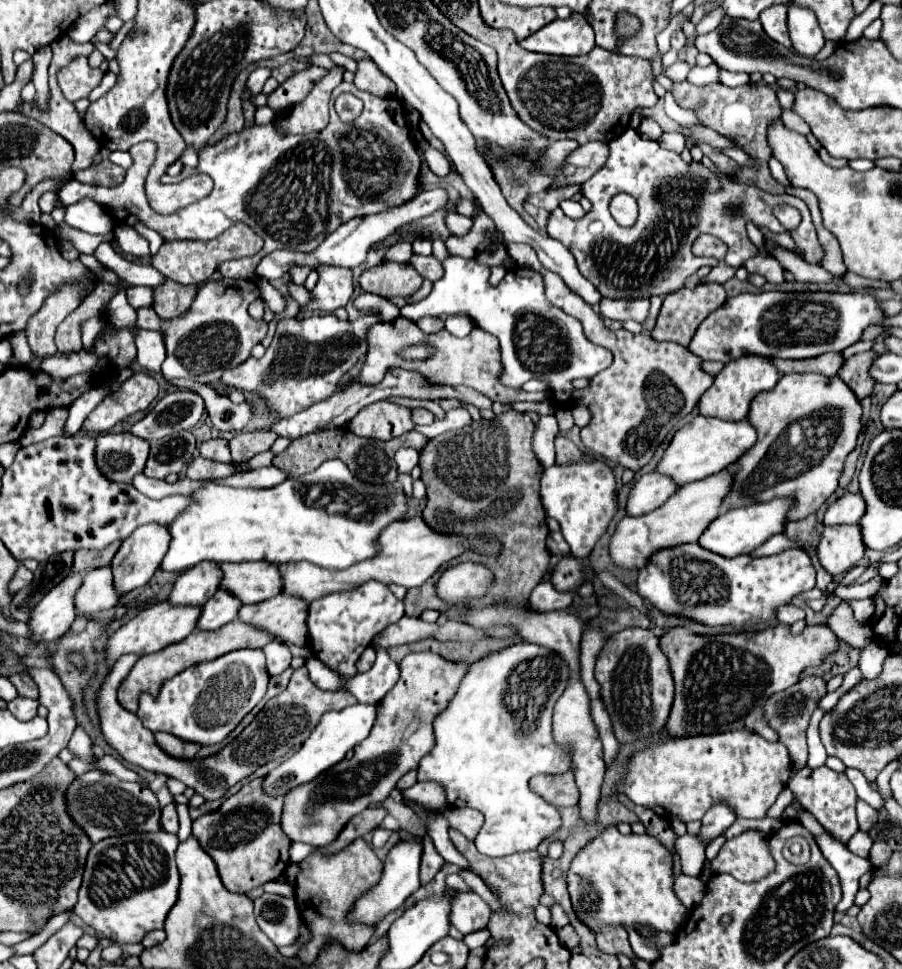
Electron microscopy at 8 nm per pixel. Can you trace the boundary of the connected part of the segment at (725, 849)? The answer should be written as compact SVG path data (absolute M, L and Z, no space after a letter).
M745 830L743 834L727 840L712 861L716 861L720 873L728 873L739 882L757 882L775 868L775 860L769 852L769 834L761 830Z

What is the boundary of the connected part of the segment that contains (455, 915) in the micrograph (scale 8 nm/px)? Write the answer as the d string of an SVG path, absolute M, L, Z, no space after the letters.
M453 892L449 920L461 934L469 934L487 926L489 914L489 904L477 892Z

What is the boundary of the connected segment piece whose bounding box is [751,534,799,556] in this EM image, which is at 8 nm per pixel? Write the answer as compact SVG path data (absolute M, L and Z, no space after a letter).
M777 534L777 536L771 536L765 544L761 544L761 548L755 548L751 552L751 556L771 556L771 554L783 552L785 548L799 548L799 546L795 542L791 542L789 538L785 538L783 534Z

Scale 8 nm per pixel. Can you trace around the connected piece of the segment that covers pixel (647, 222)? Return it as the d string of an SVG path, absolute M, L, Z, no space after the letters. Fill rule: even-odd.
M627 128L621 136L617 136L615 140L609 142L609 160L603 164L601 170L597 170L585 184L581 186L583 195L591 200L593 208L591 212L587 212L583 218L579 220L571 220L563 214L561 208L555 208L549 216L549 224L547 224L547 232L549 236L553 236L555 240L559 240L561 244L565 244L569 248L569 252L575 256L577 260L577 268L579 272L601 292L601 296L605 298L651 298L651 296L665 296L671 294L679 288L685 286L687 276L695 274L701 266L717 266L715 258L697 258L691 252L691 244L693 240L707 232L713 234L717 238L721 238L727 246L729 252L725 256L725 262L731 268L741 268L745 266L745 262L753 256L759 254L759 248L749 240L745 226L747 222L753 222L757 228L767 228L775 234L783 232L783 224L777 222L775 214L773 214L773 206L781 206L781 204L789 204L793 208L797 208L801 212L801 224L797 230L791 232L793 240L795 240L795 254L809 262L809 264L821 264L821 256L825 256L825 250L821 248L821 242L817 240L815 234L815 226L811 222L811 214L807 204L797 198L797 196L789 196L789 194L769 194L769 192L761 192L761 188L753 188L753 184L737 184L737 180L733 180L727 172L711 172L709 168L705 168L703 164L691 162L687 164L681 154L673 152L673 150L665 150L663 146L659 146L657 140L643 140L637 136L637 132L633 128ZM675 188L683 188L687 190L687 204L679 208L679 204L675 202L675 224L673 218L667 218L667 206L665 206L665 190L673 190ZM617 192L627 192L633 196L638 205L637 224L633 224L633 228L621 228L613 216L609 214L609 200L613 194Z

